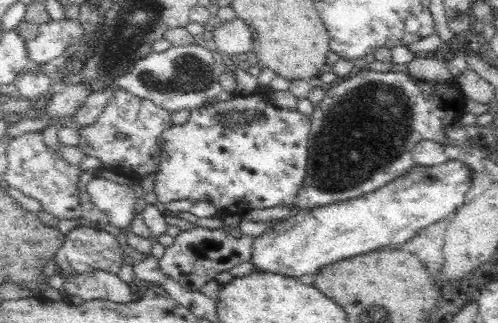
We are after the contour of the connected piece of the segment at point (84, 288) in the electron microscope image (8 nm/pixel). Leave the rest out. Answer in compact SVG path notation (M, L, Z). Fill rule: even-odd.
M101 270L67 278L64 287L69 296L80 297L83 302L104 299L113 303L130 303L132 299L129 284L118 275Z

